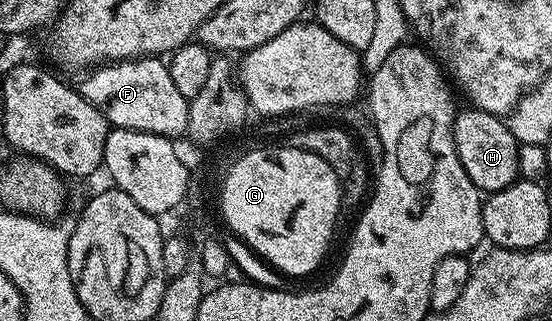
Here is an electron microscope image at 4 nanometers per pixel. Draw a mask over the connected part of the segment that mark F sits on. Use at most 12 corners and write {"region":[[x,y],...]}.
{"region":[[160,57],[90,69],[81,95],[110,127],[177,140],[189,99]]}

